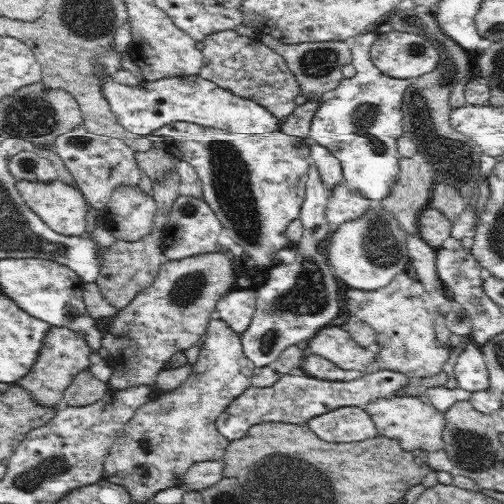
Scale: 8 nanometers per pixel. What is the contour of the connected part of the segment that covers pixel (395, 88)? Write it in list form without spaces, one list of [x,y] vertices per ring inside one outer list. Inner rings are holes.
[[[372,31],[358,33],[350,42],[364,42],[358,46],[351,45],[352,64],[356,74],[349,79],[342,79],[340,84],[324,94],[318,110],[314,113],[309,137],[320,146],[329,150],[341,161],[344,187],[360,194],[363,198],[380,201],[387,198],[396,182],[399,182],[399,153],[396,146],[386,150],[385,145],[377,139],[374,126],[378,120],[386,120],[390,138],[402,136],[402,98],[410,86],[408,79],[392,78],[382,73],[371,61],[369,50],[376,40]]]

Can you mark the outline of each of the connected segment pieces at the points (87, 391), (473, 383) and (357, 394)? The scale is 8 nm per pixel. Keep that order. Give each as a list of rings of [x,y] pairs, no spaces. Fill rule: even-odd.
[[[89,370],[80,371],[73,376],[70,386],[64,390],[63,405],[88,406],[104,396],[107,383],[94,377]]]
[[[470,342],[457,357],[454,367],[454,378],[458,386],[468,392],[488,390],[490,384],[489,372],[486,366],[484,353],[477,344]]]
[[[377,368],[348,382],[324,381],[310,376],[290,376],[288,373],[281,375],[272,386],[248,387],[222,411],[215,425],[221,436],[232,441],[246,437],[248,429],[256,423],[282,422],[304,425],[308,419],[342,406],[360,407],[374,400],[399,396],[400,390],[404,390],[408,384],[410,384],[410,378],[400,371]]]

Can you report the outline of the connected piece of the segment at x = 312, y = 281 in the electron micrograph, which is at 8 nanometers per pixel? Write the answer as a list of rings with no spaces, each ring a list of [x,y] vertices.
[[[292,245],[292,248],[296,250],[296,259],[292,263],[287,265],[275,263],[268,270],[266,282],[251,282],[249,286],[256,293],[257,306],[248,328],[242,332],[240,337],[243,351],[256,369],[270,366],[271,362],[278,360],[283,350],[288,349],[288,346],[296,346],[298,342],[314,338],[320,328],[328,327],[332,320],[340,315],[340,288],[338,288],[338,282],[332,274],[322,246],[318,252],[316,246],[297,245]]]

